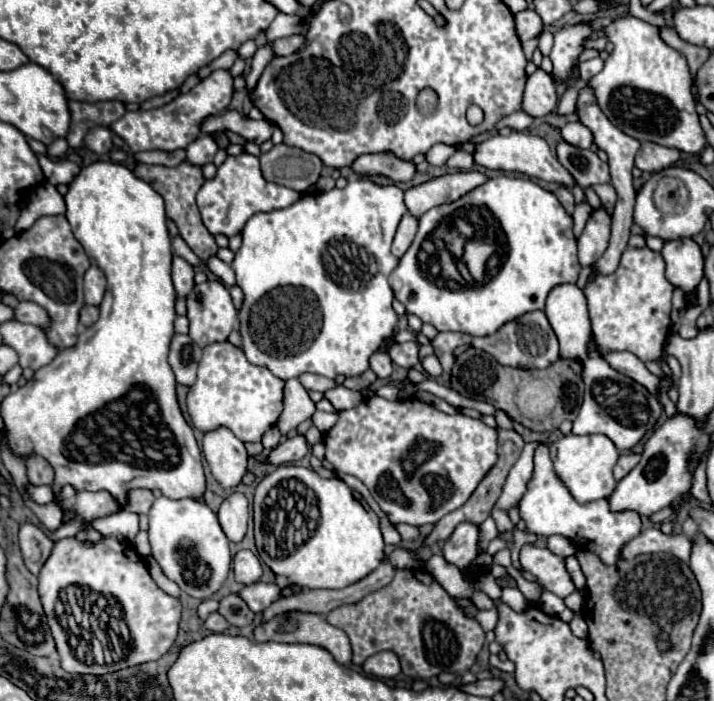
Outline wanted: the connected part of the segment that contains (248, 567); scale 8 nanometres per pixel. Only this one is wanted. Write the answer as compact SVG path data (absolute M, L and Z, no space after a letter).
M240 551L232 561L232 571L236 581L242 585L252 585L262 577L262 565L252 551Z

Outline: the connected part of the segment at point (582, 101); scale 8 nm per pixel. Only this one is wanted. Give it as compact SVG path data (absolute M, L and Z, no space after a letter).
M586 87L578 99L578 115L580 115L580 121L586 123L586 127L590 127L592 135L594 135L594 143L598 145L598 149L606 151L608 155L608 165L610 165L610 185L616 189L618 193L618 201L616 201L616 209L614 209L614 215L612 215L612 237L610 237L610 245L608 249L604 251L604 255L592 263L594 271L600 273L600 275L610 275L616 271L618 263L620 263L620 257L622 257L622 251L628 247L628 239L630 239L630 227L634 223L632 219L632 211L634 211L634 199L636 199L636 191L634 191L634 185L632 185L632 167L634 167L634 155L640 147L640 141L636 141L634 137L618 131L608 119L606 115L602 115L600 107L594 103L594 93L590 91L590 87Z

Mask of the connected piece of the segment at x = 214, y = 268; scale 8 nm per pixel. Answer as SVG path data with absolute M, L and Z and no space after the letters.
M214 257L214 259L208 261L208 269L210 269L218 279L222 279L222 283L224 283L226 287L230 287L230 285L236 283L236 281L234 281L234 271L232 271L232 267L226 265L224 261L220 261L218 257Z

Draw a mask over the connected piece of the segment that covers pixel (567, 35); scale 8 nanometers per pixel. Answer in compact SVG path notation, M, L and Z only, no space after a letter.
M586 23L570 25L554 33L554 45L550 51L550 59L554 63L554 81L566 81L576 71L576 59L584 49L586 37L592 33L592 29Z

